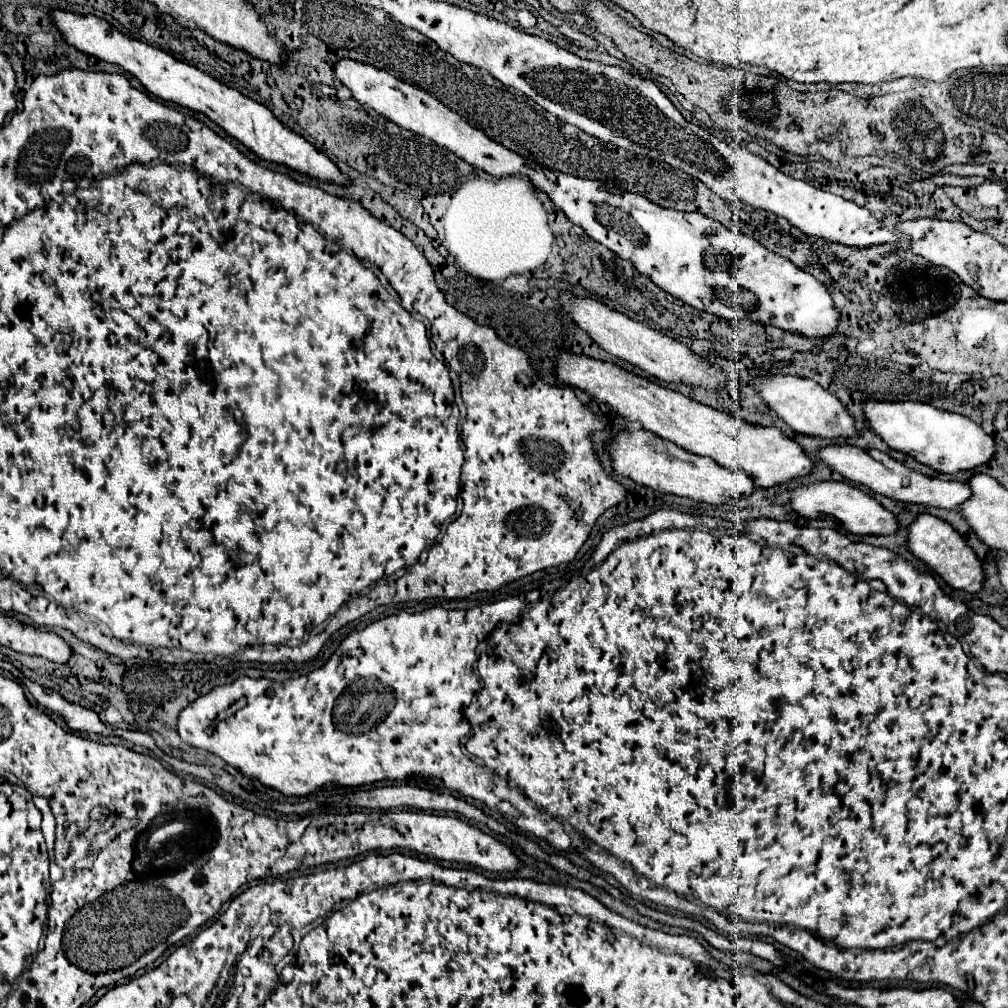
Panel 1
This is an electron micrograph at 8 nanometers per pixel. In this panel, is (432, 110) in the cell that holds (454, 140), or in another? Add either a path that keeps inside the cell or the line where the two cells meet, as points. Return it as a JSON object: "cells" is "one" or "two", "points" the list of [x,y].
{"cells":"one","points":[[444,125]]}

